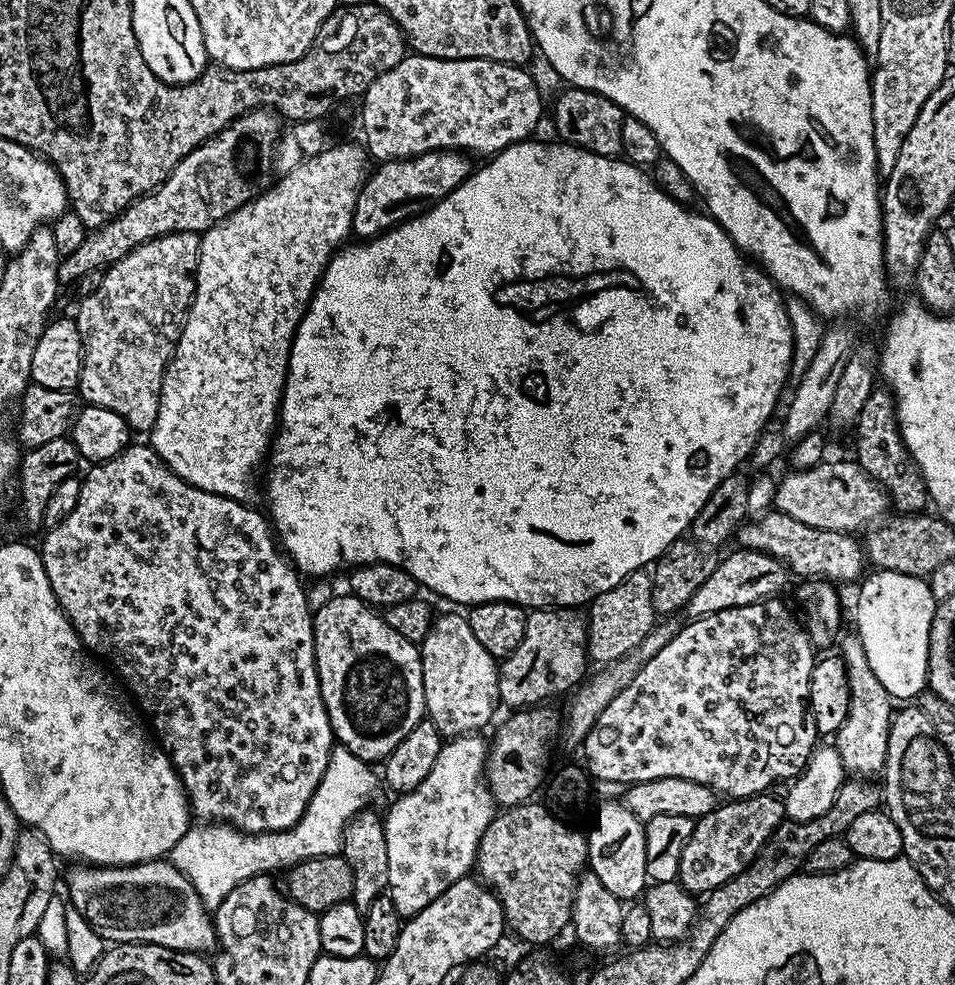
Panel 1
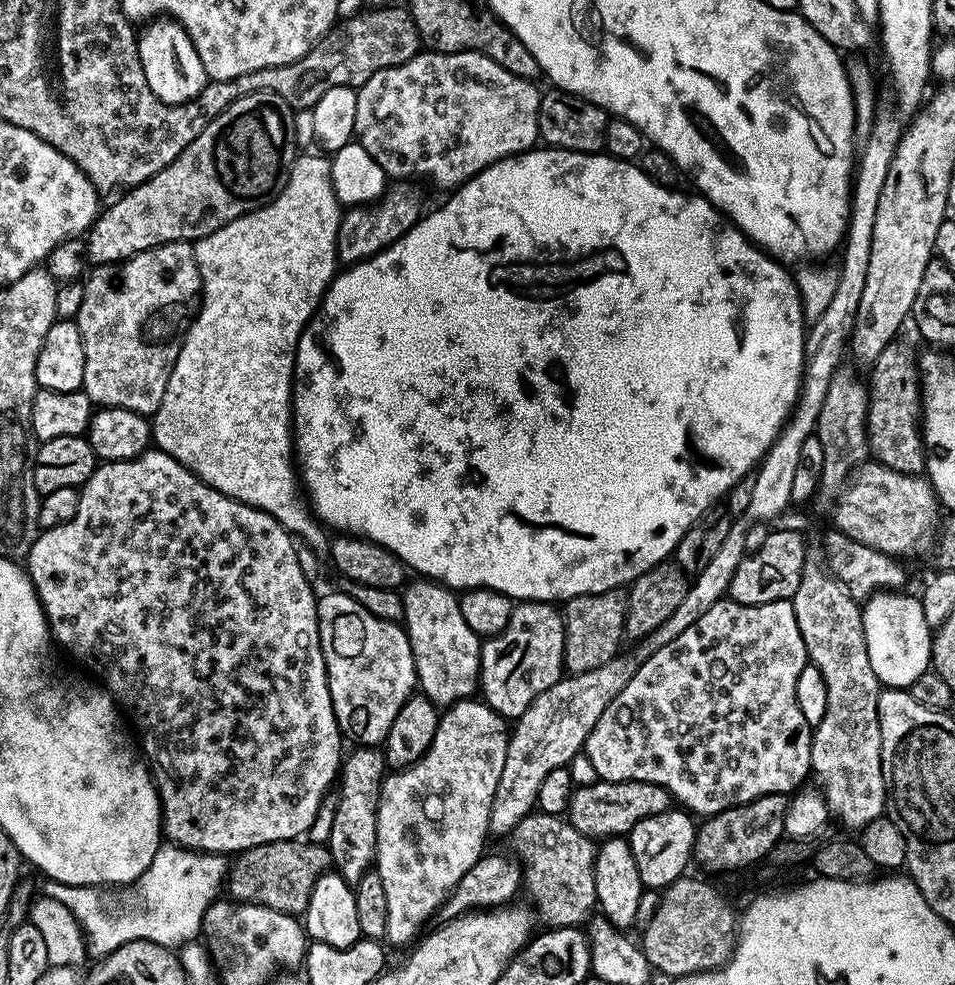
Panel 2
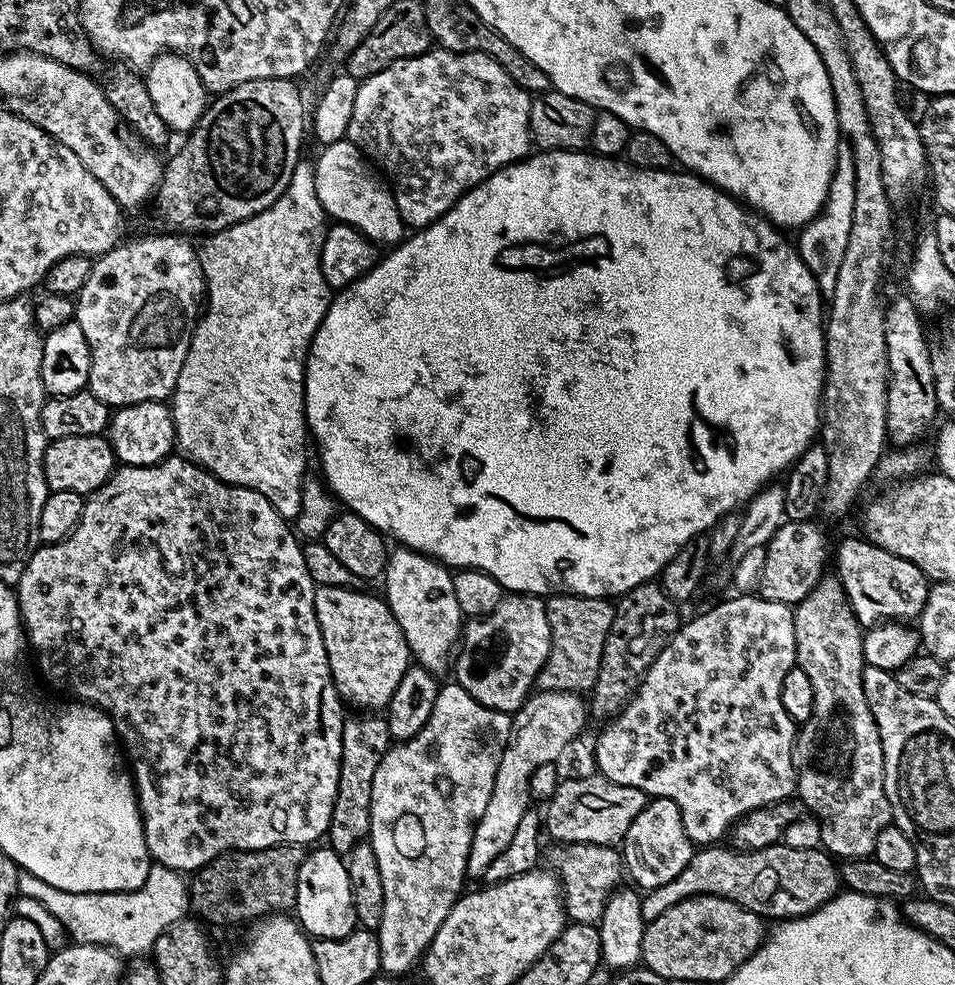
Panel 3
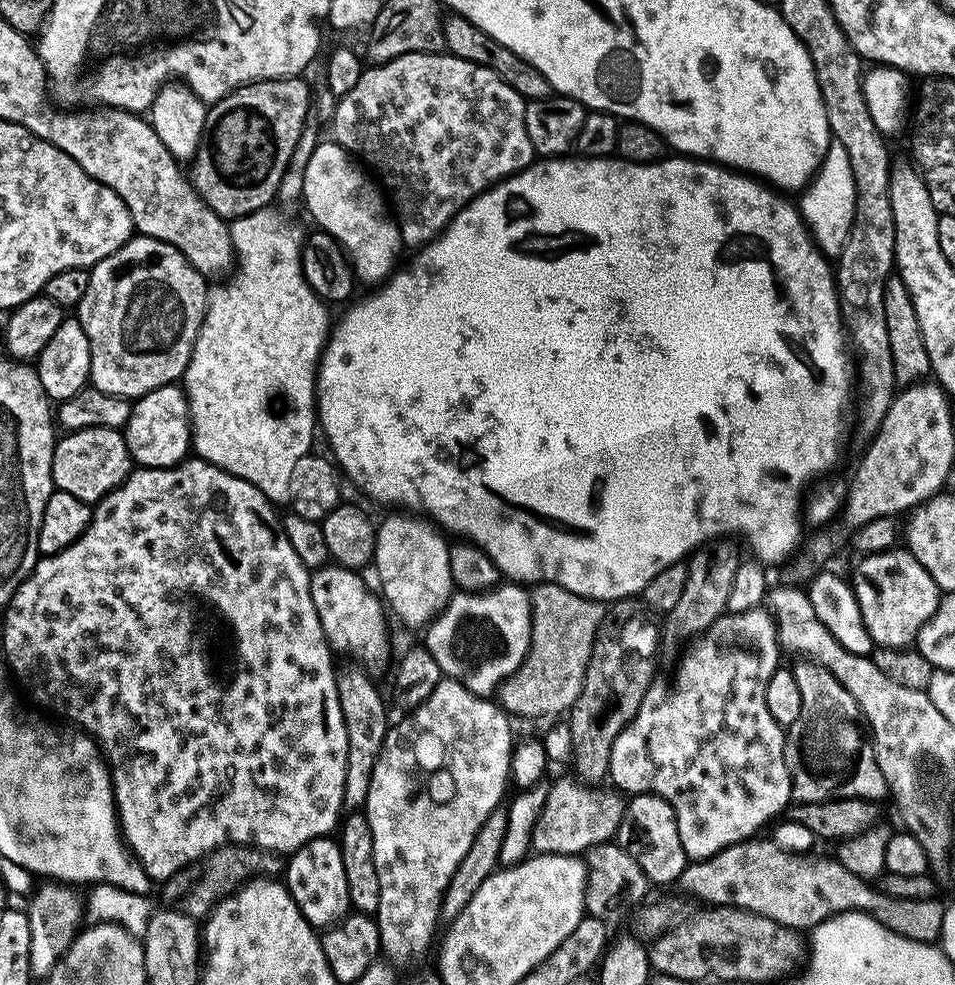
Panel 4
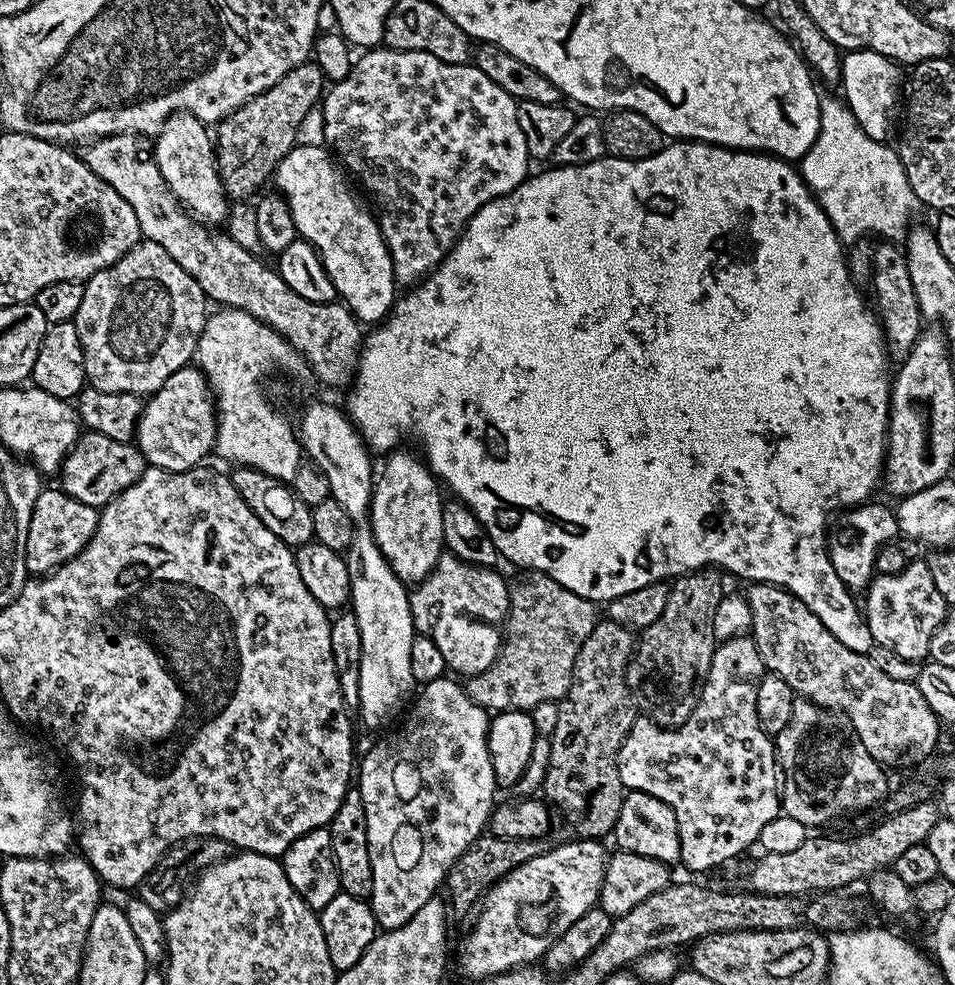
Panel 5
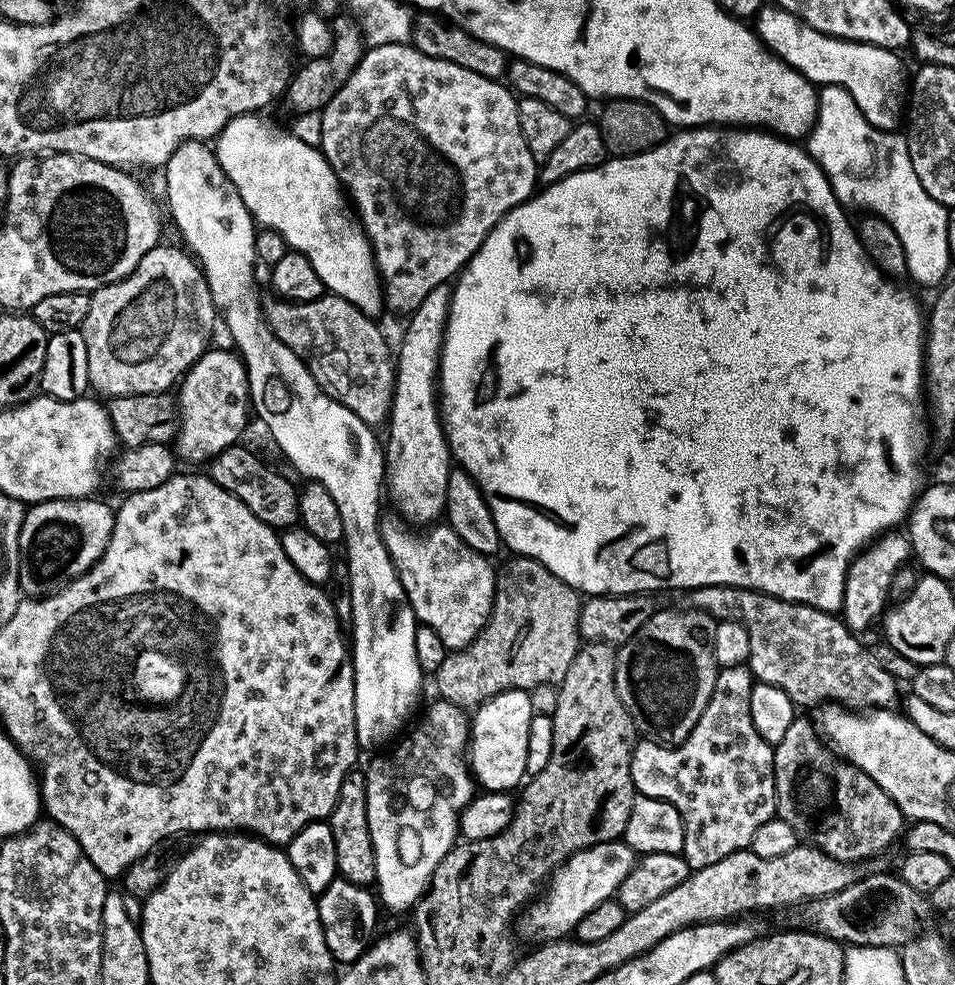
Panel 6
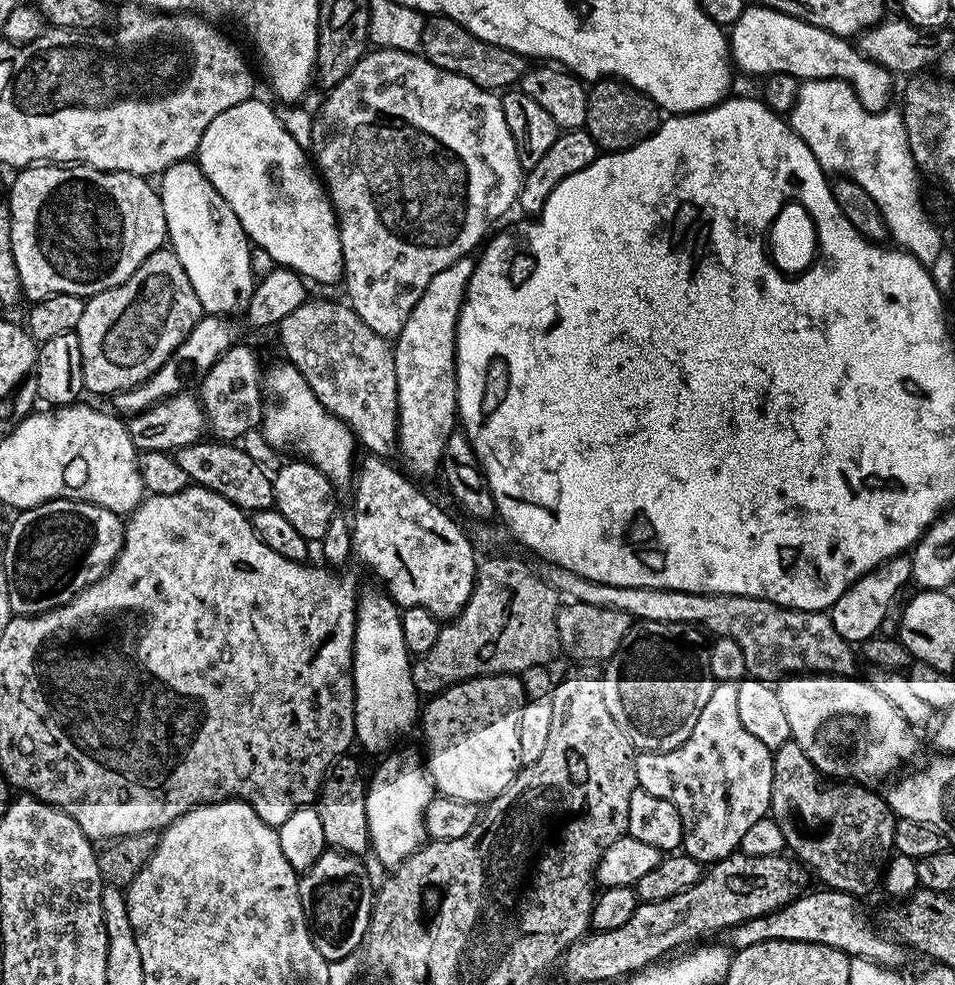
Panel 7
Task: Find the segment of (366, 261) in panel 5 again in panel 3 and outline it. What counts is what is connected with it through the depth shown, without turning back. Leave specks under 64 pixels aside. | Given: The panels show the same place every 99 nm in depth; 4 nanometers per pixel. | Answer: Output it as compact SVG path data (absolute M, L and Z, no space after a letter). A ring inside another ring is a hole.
M345 138L323 145L322 152L314 160L314 186L318 190L318 202L322 202L325 213L333 221L354 226L377 246L395 246L405 239L406 225L398 214L391 187L381 179L360 148Z

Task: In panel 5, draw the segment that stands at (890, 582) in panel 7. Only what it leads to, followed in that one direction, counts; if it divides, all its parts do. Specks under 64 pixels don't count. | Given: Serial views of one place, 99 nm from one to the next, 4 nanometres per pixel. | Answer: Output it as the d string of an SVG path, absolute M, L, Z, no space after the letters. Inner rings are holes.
M865 502L857 504L855 508L847 509L843 513L844 517L837 524L835 521L826 532L826 547L830 562L834 566L834 574L842 578L842 582L853 594L863 593L872 583L880 551L892 539L901 535L895 511L891 507L888 509L884 504L872 503Z

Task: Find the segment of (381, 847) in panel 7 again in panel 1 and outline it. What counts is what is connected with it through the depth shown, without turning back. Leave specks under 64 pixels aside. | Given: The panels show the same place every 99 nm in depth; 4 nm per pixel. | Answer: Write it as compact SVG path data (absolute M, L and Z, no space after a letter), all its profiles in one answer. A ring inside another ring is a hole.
M469 734L441 743L438 758L434 758L434 766L430 766L430 774L426 774L426 778L422 778L422 782L414 790L393 799L396 801L393 802L392 809L388 816L383 817L389 858L386 895L394 902L394 910L398 910L401 918L418 914L423 908L430 906L430 902L434 902L434 898L438 898L442 890L473 871L480 839L494 815L494 801L486 783L488 744L482 737L480 734Z

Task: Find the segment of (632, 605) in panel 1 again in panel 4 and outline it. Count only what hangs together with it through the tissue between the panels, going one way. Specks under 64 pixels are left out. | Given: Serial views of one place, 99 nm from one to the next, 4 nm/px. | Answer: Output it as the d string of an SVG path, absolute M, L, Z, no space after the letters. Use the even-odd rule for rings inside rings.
M557 584L535 585L530 595L532 645L522 666L500 684L498 703L513 717L556 716L559 712L567 713L578 694L582 694L586 666L606 608L599 600L579 596Z

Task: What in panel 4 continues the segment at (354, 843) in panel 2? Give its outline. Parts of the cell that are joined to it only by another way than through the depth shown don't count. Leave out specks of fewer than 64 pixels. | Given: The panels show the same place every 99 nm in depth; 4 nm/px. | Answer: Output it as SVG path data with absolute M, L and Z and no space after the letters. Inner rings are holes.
M354 662L340 664L336 672L336 685L338 686L339 706L342 708L343 720L347 726L347 760L346 780L343 782L343 809L348 812L361 811L365 800L369 796L370 778L377 764L377 758L384 746L385 734L390 727L390 719L386 714L386 706L375 684L370 680L371 676L361 665Z

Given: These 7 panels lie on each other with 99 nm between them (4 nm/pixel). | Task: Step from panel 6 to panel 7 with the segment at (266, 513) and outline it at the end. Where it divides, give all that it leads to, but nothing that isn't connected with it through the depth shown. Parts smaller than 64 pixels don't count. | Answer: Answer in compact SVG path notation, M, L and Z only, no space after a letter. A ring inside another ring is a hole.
M202 438L196 444L182 446L174 455L178 466L182 466L182 471L195 487L214 490L214 494L222 494L222 498L234 502L249 513L273 507L272 476L264 473L263 466L250 453L243 452L240 446L236 442Z

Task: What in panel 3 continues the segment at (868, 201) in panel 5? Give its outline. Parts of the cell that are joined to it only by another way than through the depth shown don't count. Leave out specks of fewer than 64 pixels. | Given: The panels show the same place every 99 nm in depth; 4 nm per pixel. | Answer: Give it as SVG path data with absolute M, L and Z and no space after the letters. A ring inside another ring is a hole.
M841 142L836 151L836 165L824 209L809 224L799 229L800 241L797 239L794 244L802 262L806 262L810 274L816 276L821 293L831 294L834 290L834 281L838 278L838 268L842 266L842 254L846 250L846 240L850 238L853 210L854 158L852 157L852 147L846 142Z

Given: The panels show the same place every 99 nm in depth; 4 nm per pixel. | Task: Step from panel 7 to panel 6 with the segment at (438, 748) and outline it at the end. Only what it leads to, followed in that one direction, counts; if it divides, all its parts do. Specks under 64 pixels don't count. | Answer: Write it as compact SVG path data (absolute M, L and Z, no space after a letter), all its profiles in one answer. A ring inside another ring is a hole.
M511 688L485 700L471 713L466 759L475 783L485 792L511 793L525 779L526 745L530 742L530 722L534 715L528 696L531 695L523 688Z

